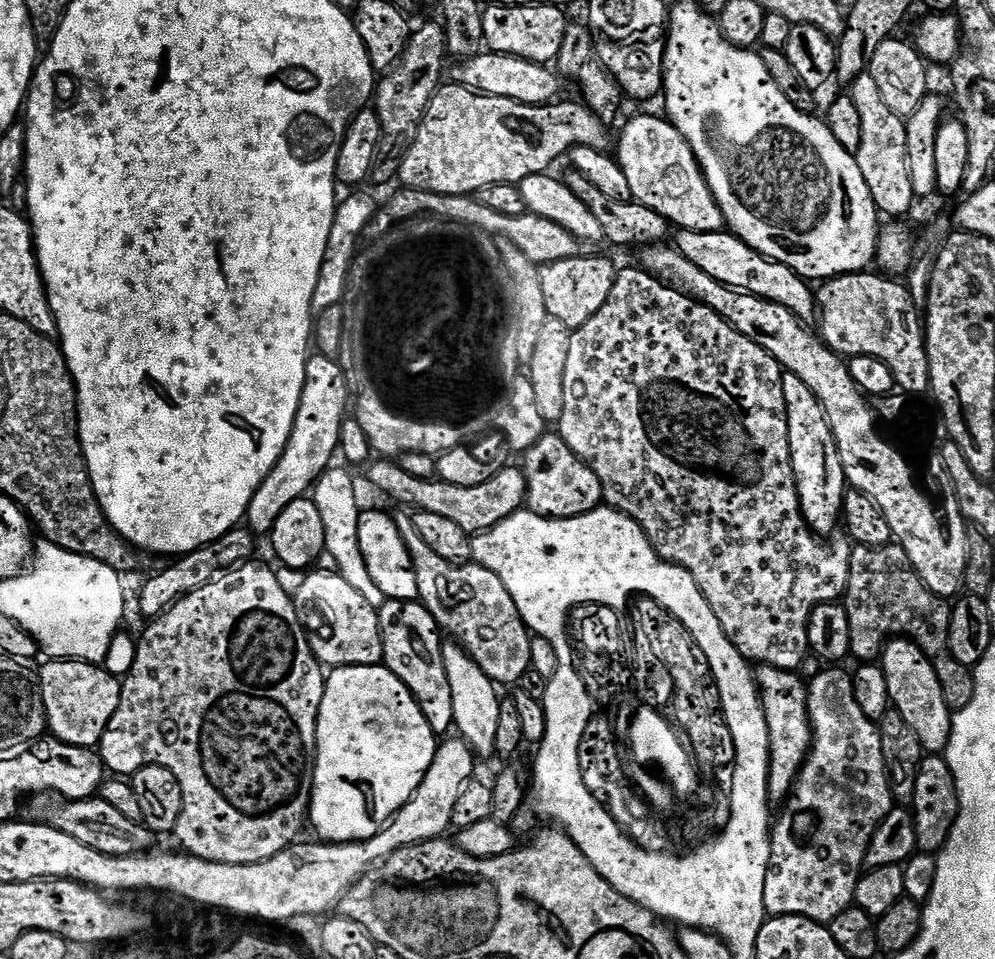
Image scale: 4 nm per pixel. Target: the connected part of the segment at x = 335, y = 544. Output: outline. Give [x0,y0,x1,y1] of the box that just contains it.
[312,467,386,610]

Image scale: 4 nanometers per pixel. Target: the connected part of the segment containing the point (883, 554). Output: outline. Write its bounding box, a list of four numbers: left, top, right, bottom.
[842,542,974,713]

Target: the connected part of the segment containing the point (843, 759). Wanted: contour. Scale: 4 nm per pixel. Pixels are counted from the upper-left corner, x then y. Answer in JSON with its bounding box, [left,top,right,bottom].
[764,666,894,926]

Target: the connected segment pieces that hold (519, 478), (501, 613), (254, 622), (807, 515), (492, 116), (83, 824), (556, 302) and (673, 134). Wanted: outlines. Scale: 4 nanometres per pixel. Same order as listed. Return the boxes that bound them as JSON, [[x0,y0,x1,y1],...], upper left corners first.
[[366,458,528,534],[395,516,532,686],[98,562,326,864],[782,372,846,538],[398,82,614,196],[35,798,154,856],[540,254,617,330],[618,116,724,234]]

